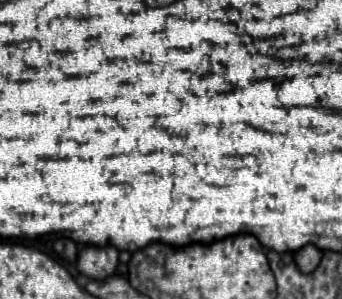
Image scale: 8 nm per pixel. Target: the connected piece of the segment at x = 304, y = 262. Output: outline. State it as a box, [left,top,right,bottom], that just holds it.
[294,245,322,273]

